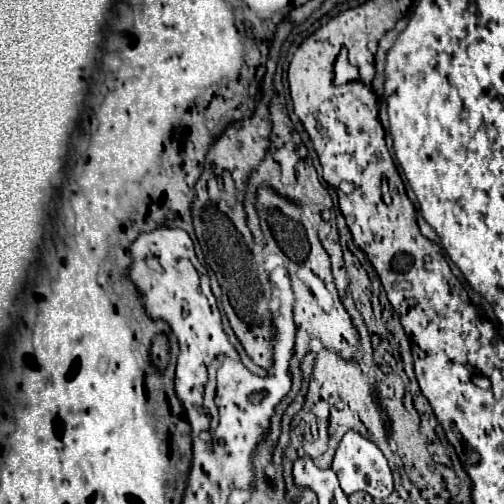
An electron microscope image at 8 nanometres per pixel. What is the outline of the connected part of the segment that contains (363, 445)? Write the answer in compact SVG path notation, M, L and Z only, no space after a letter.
M346 432L338 450L336 450L331 465L332 470L336 470L340 486L344 490L344 494L352 494L356 490L364 490L368 492L372 498L388 498L392 494L392 472L390 466L384 458L384 454L380 452L380 448L366 440L364 436L356 434L356 432Z

